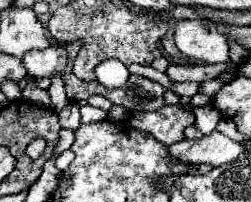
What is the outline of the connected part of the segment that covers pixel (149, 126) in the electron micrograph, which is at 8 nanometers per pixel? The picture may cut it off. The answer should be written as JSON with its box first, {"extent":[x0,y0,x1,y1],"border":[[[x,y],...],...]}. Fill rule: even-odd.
{"extent":[130,105,194,145],"border":[[[166,105],[166,109],[152,113],[132,113],[130,125],[138,131],[150,133],[162,145],[172,145],[184,139],[186,127],[194,125],[194,113]]]}

